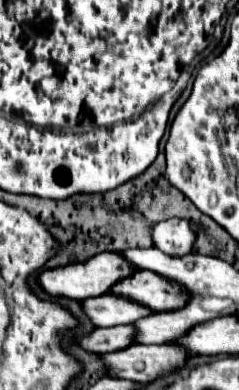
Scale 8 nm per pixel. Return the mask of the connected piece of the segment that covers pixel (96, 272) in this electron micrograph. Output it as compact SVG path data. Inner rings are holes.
M101 252L83 264L69 264L63 268L45 270L39 276L39 284L51 296L67 296L67 298L75 298L75 300L87 300L93 296L107 294L111 290L111 284L115 284L115 280L123 280L123 276L127 276L127 272L135 272L135 268L131 268L131 264L127 264L127 260L123 260L123 256L119 256L117 252Z

